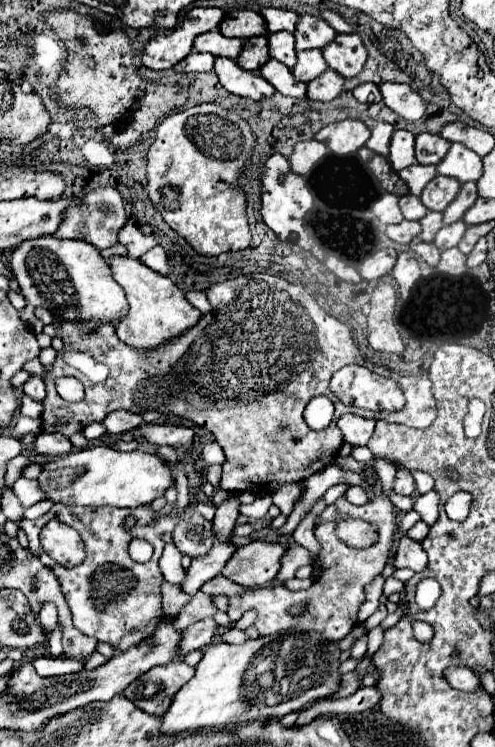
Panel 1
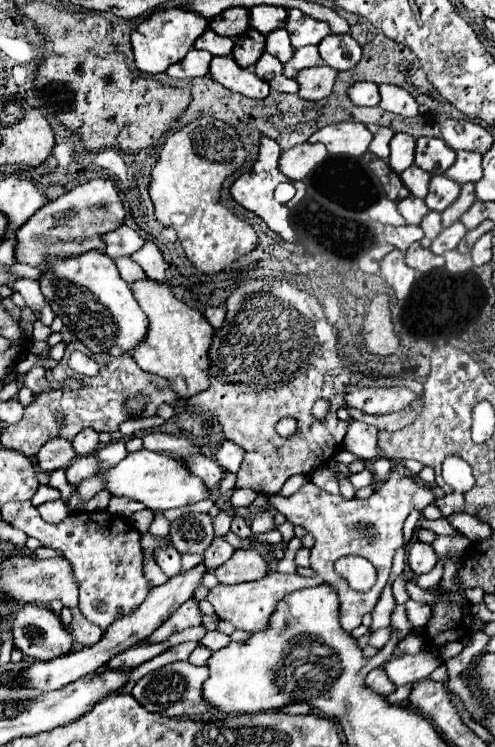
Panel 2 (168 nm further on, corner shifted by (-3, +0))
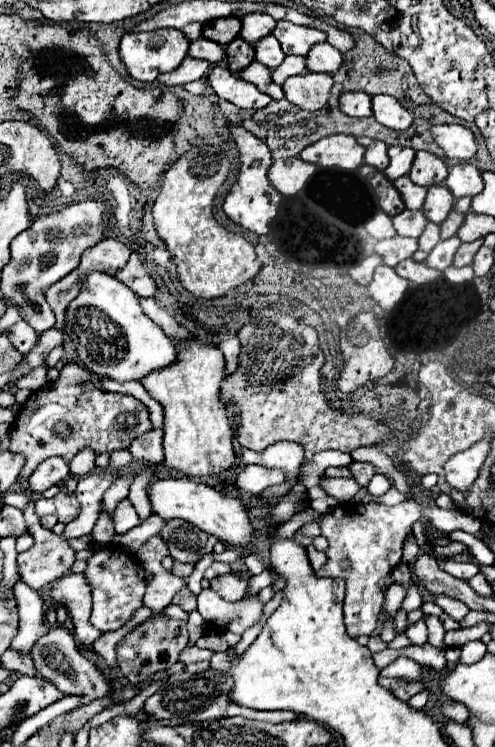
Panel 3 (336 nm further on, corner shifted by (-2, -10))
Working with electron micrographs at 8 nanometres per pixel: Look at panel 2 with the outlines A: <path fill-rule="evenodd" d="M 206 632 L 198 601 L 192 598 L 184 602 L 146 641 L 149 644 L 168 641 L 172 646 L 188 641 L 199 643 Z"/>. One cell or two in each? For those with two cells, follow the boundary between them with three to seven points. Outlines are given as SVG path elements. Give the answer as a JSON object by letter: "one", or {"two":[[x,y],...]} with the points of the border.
{"A":{"two":[[201,625],[182,629],[174,633],[168,640]]}}

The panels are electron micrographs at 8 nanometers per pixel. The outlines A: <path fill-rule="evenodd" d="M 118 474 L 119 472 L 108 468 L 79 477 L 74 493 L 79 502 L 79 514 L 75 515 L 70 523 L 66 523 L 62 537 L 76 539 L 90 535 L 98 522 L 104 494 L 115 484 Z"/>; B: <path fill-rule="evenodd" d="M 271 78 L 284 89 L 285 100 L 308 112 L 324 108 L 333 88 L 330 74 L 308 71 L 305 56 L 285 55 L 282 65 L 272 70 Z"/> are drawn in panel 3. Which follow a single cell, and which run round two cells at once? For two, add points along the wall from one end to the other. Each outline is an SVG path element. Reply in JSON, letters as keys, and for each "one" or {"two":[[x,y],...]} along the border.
{"A":"one","B":{"two":[[308,72],[293,75],[282,85]]}}

